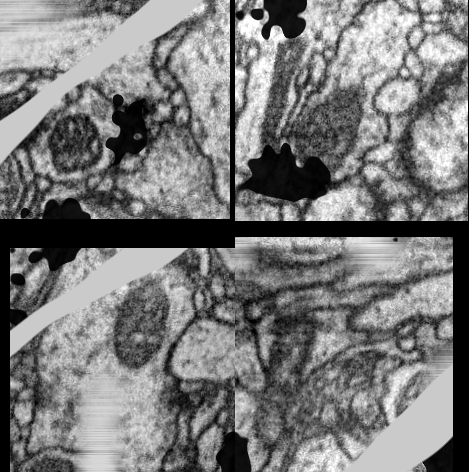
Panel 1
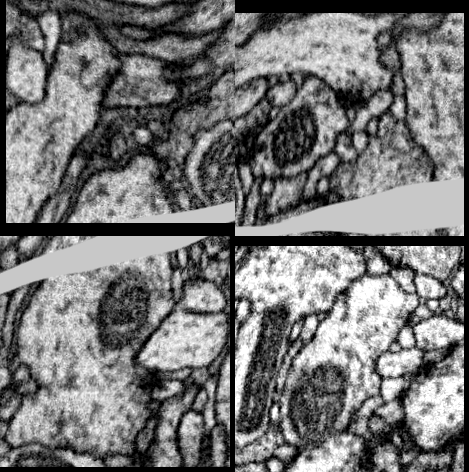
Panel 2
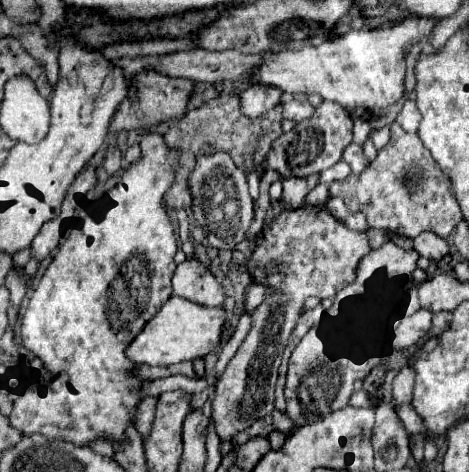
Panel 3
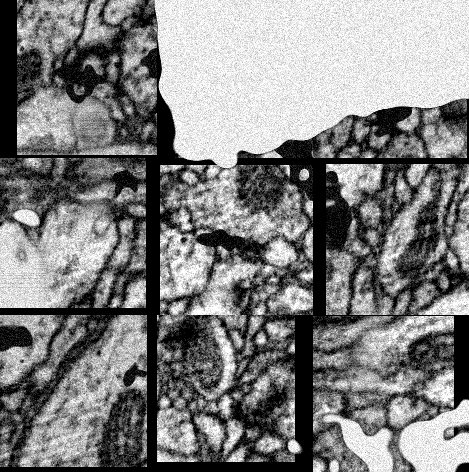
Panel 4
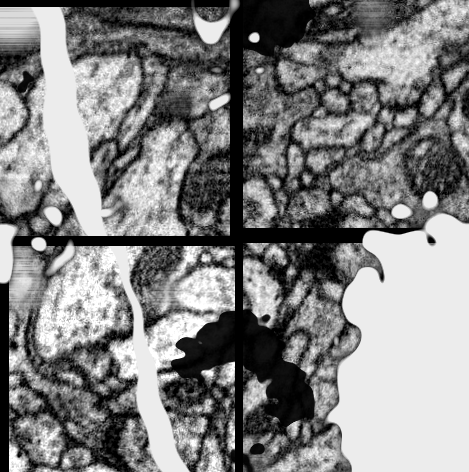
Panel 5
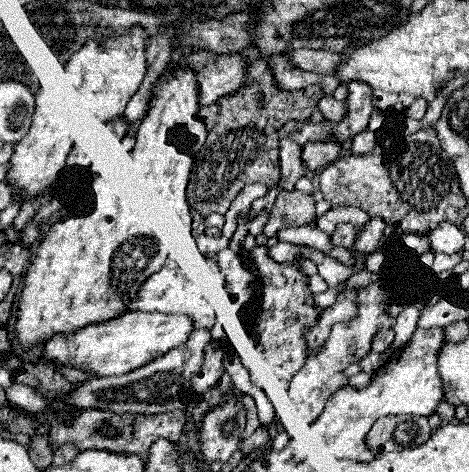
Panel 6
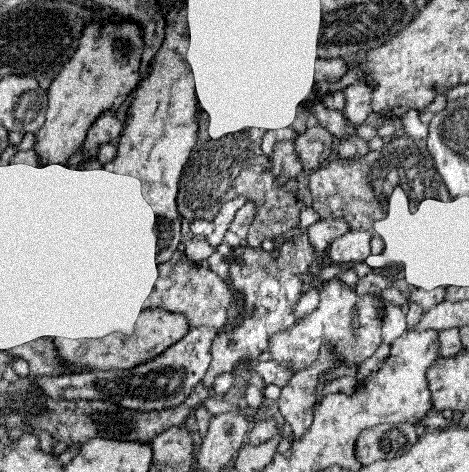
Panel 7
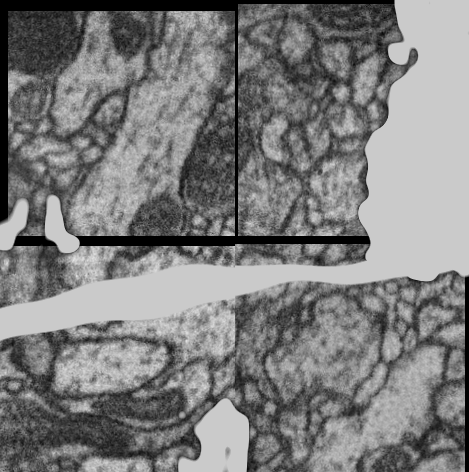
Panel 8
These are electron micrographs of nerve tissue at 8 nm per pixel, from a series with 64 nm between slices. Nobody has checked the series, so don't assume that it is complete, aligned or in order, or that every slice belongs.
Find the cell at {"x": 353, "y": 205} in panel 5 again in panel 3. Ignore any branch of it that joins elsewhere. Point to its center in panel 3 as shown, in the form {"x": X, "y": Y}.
{"x": 337, "y": 208}

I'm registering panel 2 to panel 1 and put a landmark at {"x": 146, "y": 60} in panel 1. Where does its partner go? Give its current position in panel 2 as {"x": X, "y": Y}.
{"x": 364, "y": 46}

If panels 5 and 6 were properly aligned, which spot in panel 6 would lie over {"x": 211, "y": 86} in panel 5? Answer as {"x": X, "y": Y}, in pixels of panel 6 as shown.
{"x": 212, "y": 77}

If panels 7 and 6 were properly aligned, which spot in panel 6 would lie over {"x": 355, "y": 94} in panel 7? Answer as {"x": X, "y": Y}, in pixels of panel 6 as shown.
{"x": 364, "y": 88}

